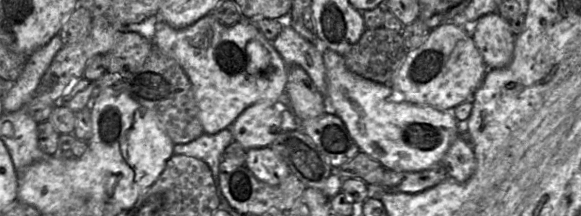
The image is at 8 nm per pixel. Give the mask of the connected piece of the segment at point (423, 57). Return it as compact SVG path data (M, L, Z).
M446 22L432 29L419 47L407 51L390 85L402 95L404 101L452 113L456 106L473 98L487 70L489 68L472 36L463 25Z

